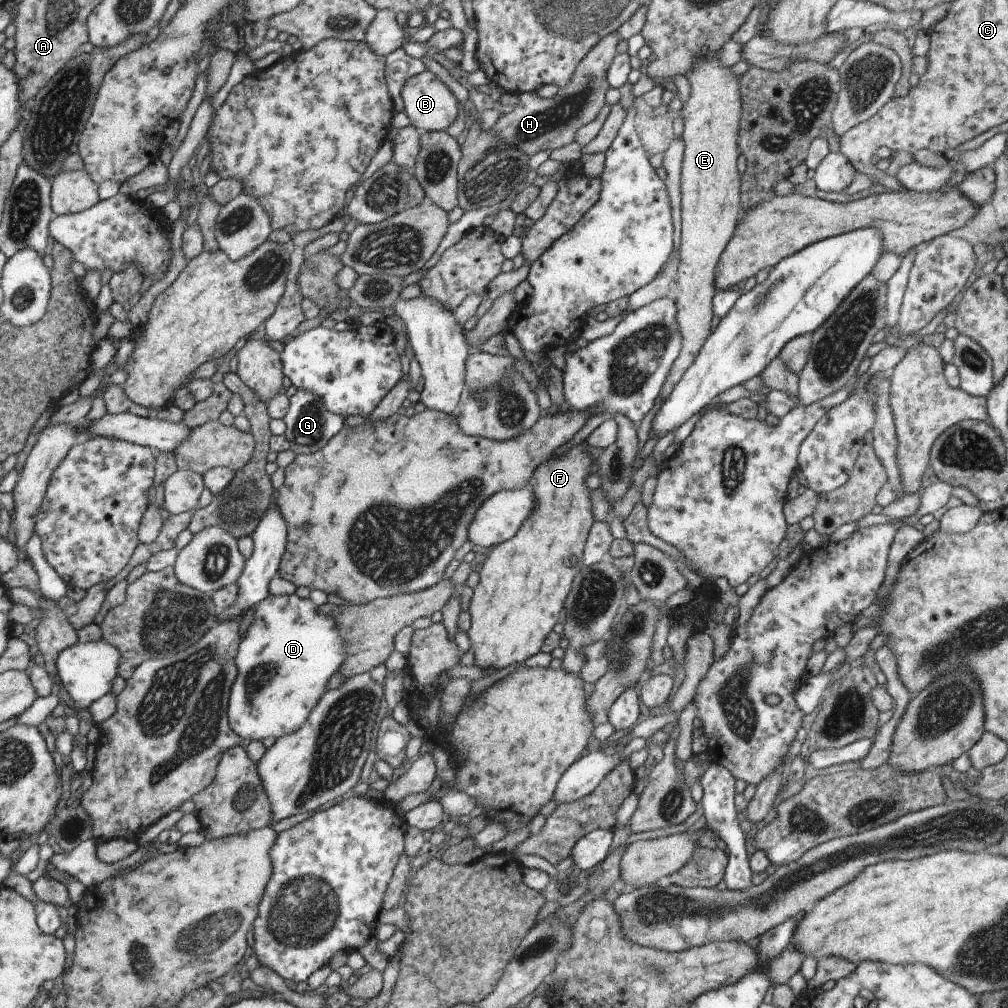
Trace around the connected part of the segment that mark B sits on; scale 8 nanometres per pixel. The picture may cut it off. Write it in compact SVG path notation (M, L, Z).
M425 69L410 77L400 89L403 112L419 132L445 131L456 117L459 102Z

